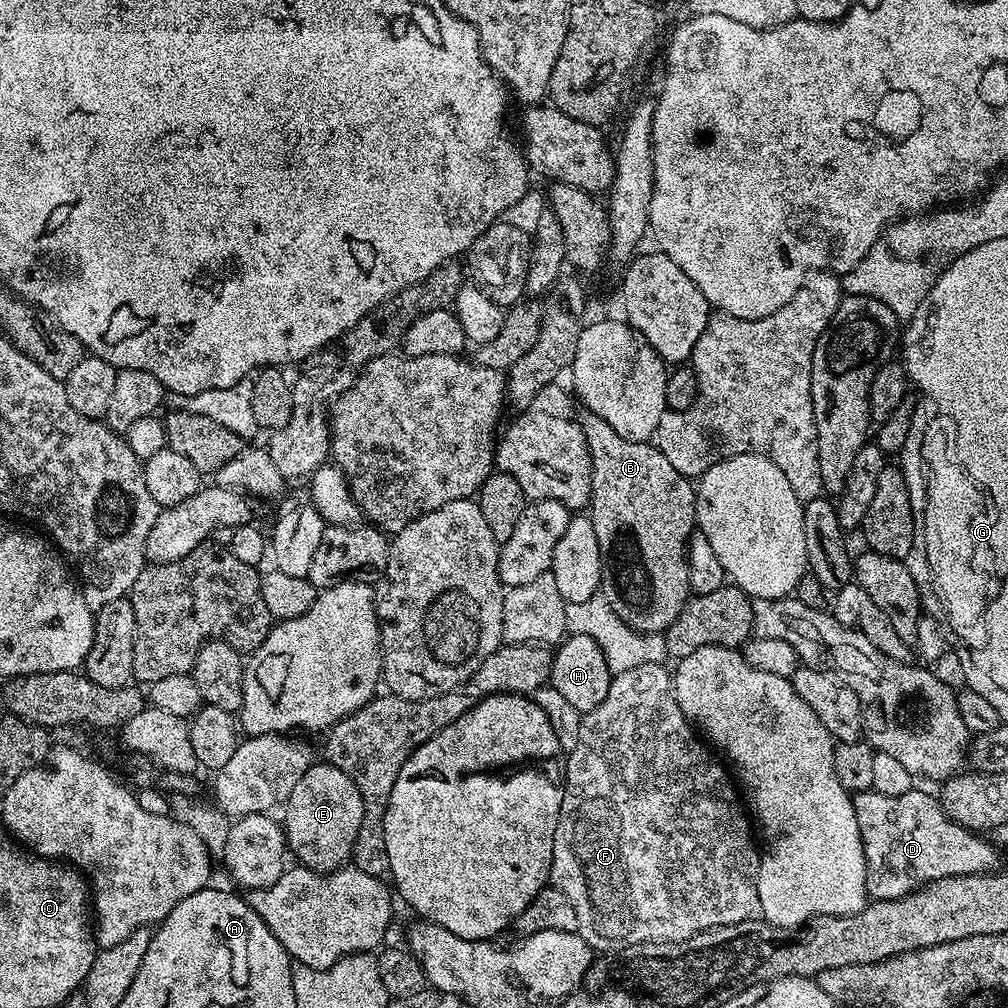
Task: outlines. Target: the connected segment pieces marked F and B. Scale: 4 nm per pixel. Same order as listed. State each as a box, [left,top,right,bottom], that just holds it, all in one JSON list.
[[550,663,762,954],[575,407,696,633]]

